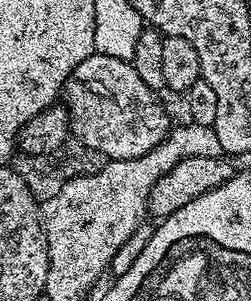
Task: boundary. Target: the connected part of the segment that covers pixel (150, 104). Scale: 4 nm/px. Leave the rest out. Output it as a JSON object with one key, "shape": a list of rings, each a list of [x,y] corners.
{"shape":[[[93,53],[65,78],[65,105],[71,121],[71,134],[88,151],[104,159],[133,160],[153,152],[173,128],[167,110],[159,103],[160,95],[149,88],[137,74],[132,61]]]}

